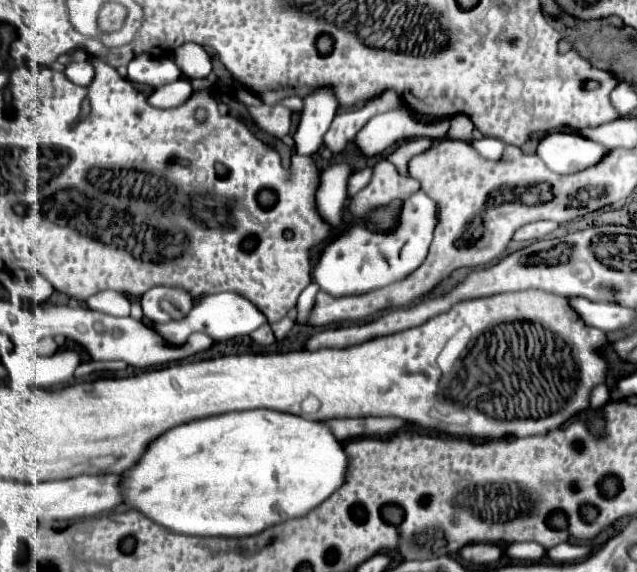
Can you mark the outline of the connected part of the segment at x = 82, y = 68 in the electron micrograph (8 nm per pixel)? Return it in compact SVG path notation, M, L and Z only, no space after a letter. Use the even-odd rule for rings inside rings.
M88 60L84 62L68 62L66 68L64 68L64 74L70 82L74 84L80 84L80 86L88 86L94 78L94 70L92 70L92 64Z

